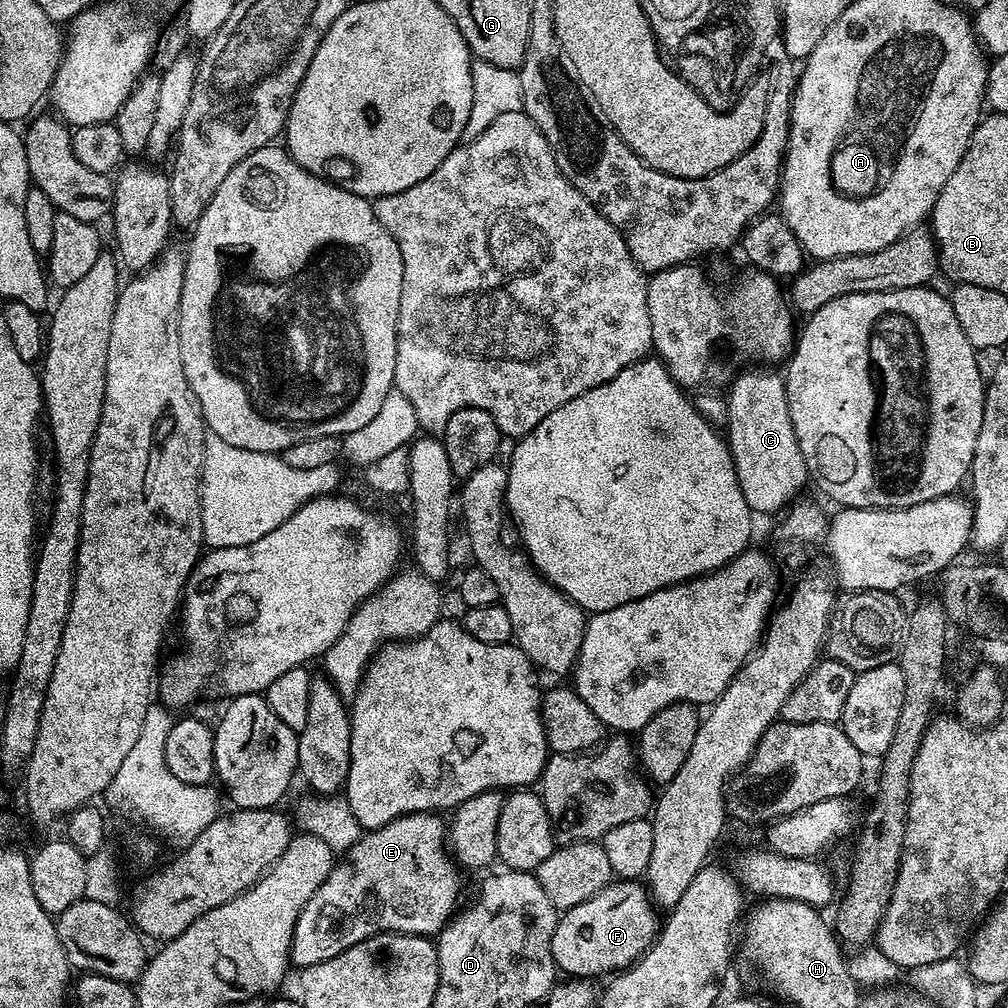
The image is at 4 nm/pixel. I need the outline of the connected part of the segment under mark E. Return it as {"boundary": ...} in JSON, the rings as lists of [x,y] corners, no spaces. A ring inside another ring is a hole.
{"boundary":[[[430,812],[406,814],[386,826],[365,831],[360,841],[343,853],[341,860],[344,861],[333,863],[326,882],[318,886],[314,898],[310,898],[310,902],[304,904],[302,914],[298,914],[290,957],[297,969],[303,970],[334,958],[342,954],[342,950],[380,932],[401,932],[429,938],[441,932],[457,911],[462,872],[446,847],[446,824],[440,819],[439,815]]]}

